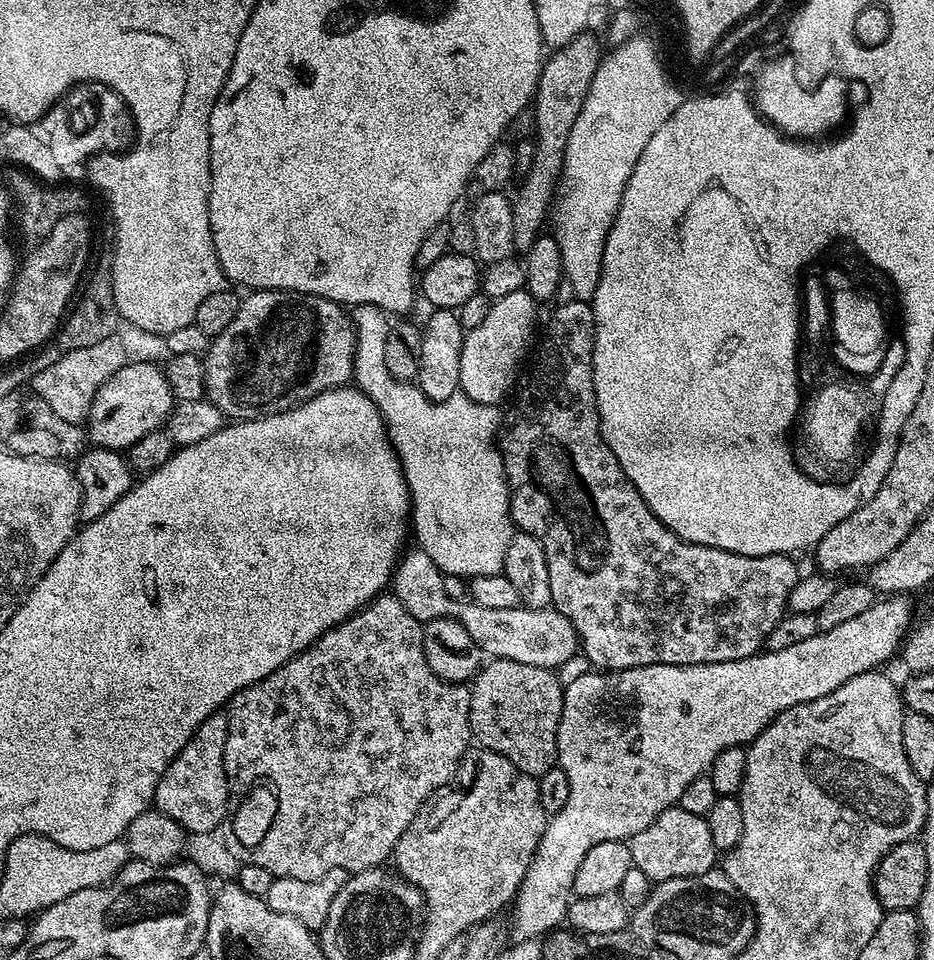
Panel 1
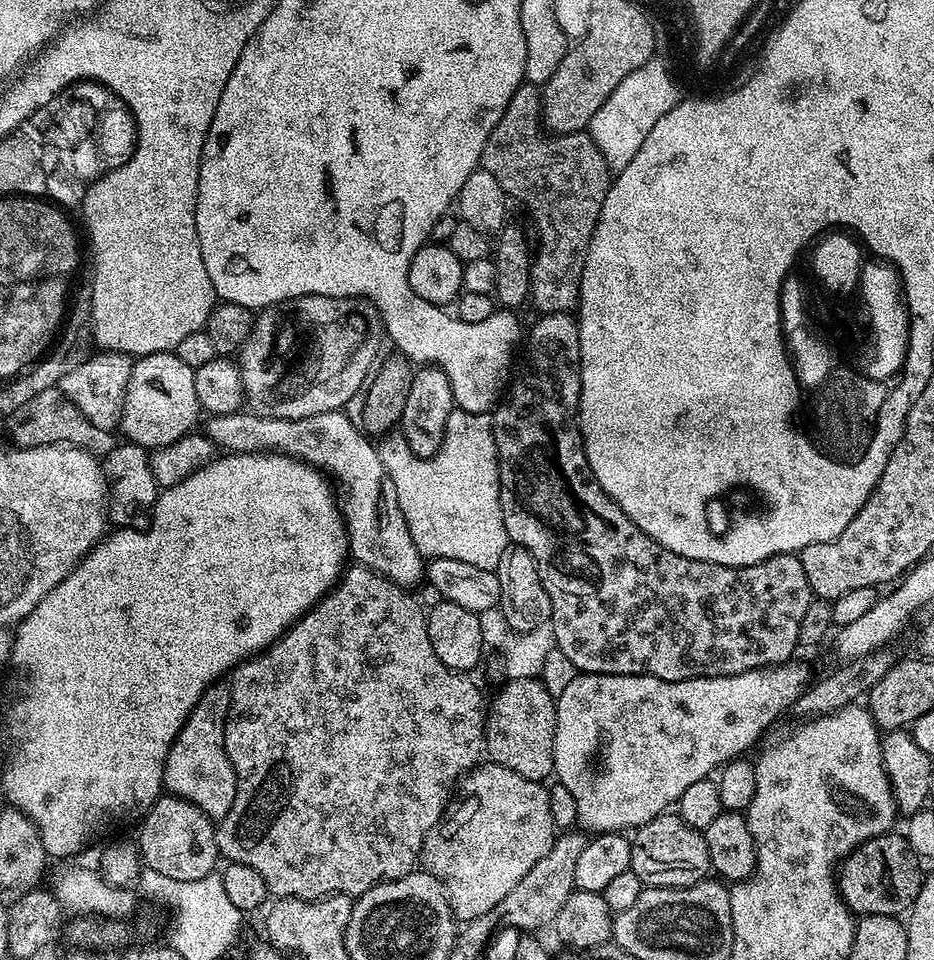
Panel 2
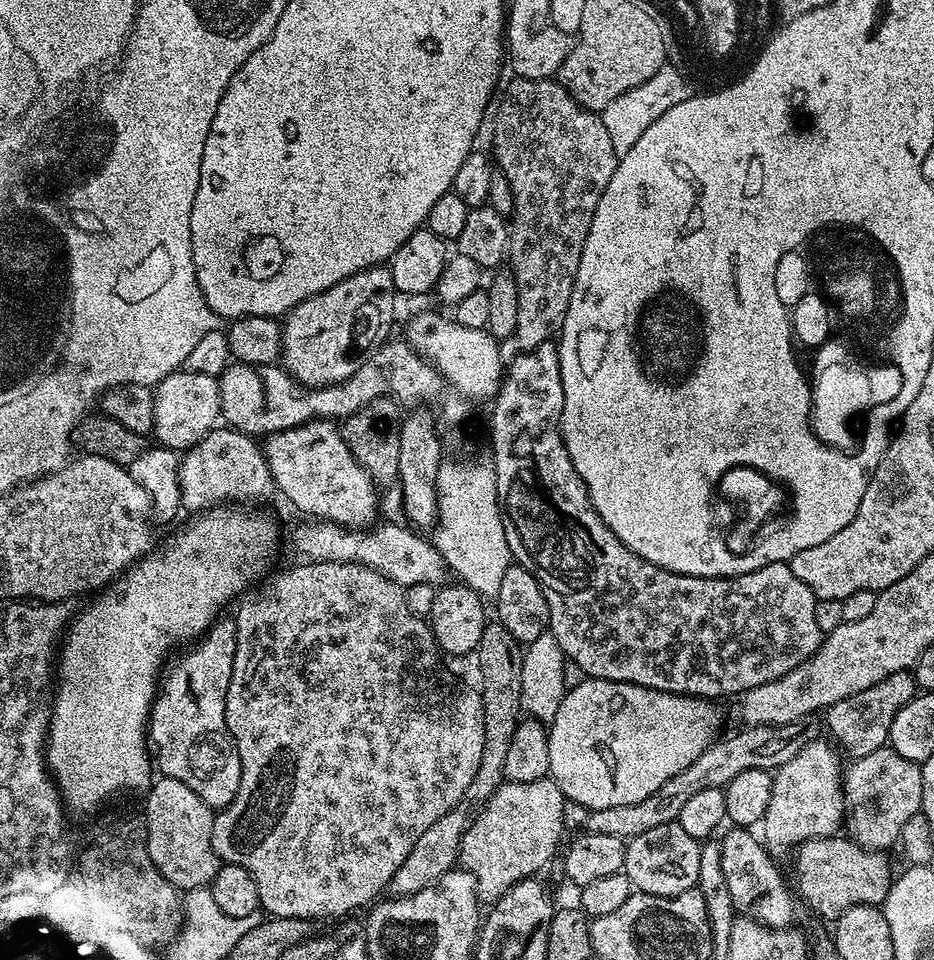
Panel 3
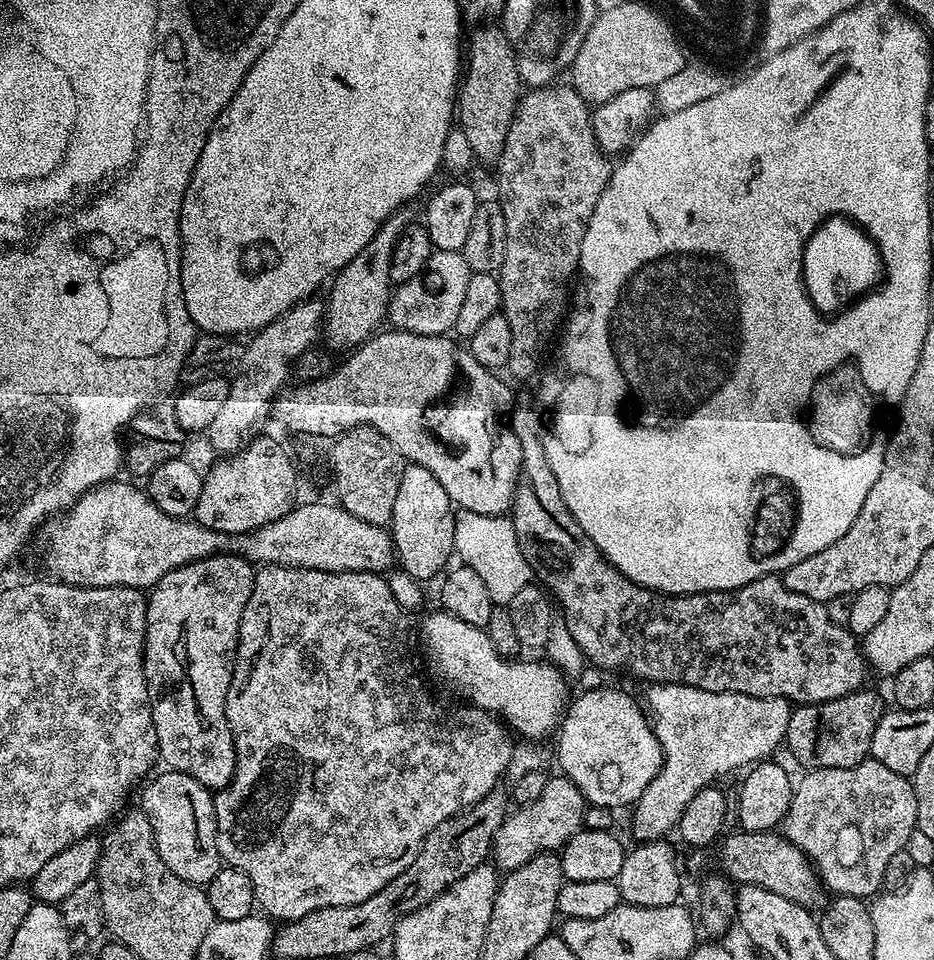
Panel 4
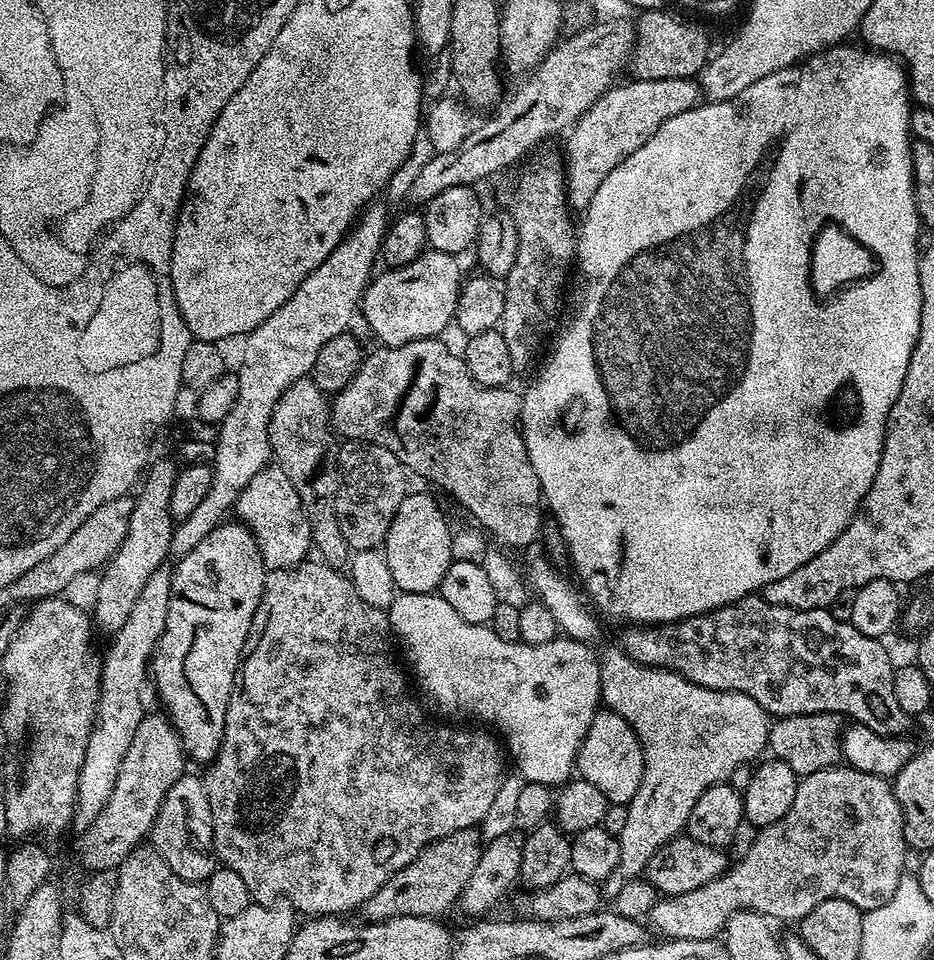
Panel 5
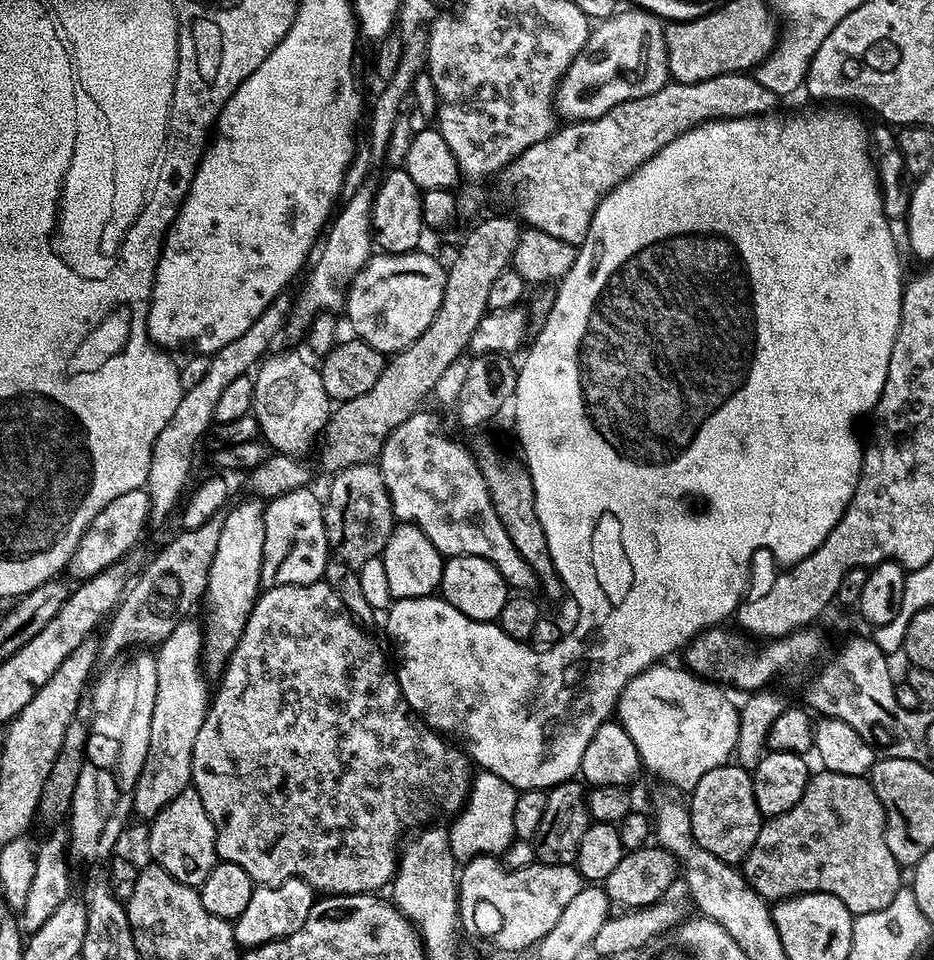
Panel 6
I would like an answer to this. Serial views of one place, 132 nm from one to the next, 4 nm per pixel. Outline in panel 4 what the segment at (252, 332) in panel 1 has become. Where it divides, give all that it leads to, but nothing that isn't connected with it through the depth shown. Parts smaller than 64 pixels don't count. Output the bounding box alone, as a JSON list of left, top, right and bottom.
[323,206,413,350]

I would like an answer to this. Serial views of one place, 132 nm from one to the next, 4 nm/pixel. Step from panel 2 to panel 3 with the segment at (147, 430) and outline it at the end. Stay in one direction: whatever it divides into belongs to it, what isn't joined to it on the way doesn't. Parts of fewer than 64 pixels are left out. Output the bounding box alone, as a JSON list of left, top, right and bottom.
[151,370,220,453]

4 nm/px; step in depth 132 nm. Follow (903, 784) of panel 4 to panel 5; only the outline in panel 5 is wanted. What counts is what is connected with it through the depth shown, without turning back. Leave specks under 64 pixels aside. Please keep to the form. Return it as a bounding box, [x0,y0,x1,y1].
[647,766,909,940]

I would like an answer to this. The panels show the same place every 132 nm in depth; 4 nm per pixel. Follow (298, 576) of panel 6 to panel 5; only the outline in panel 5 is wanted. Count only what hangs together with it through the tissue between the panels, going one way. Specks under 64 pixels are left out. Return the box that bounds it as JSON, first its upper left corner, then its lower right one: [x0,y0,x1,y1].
[234,466,313,569]

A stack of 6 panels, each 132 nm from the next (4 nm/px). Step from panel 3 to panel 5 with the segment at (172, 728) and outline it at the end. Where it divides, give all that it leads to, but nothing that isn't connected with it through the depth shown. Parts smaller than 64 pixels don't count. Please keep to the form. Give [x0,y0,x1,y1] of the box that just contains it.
[150,522,266,766]

